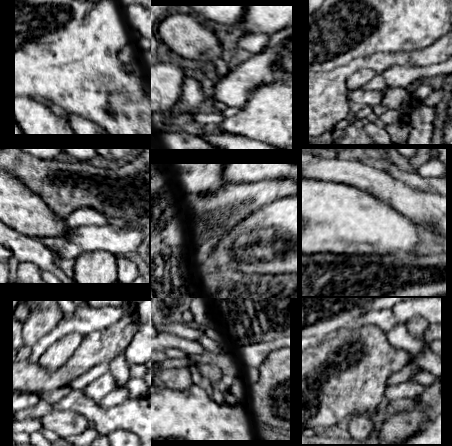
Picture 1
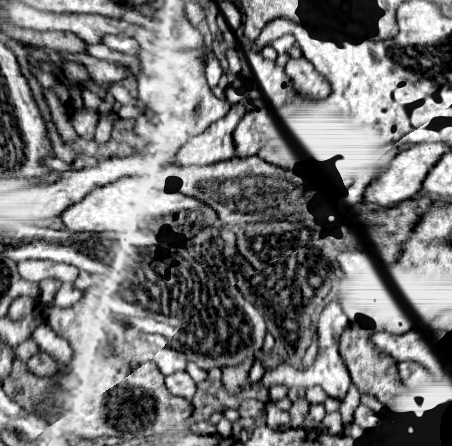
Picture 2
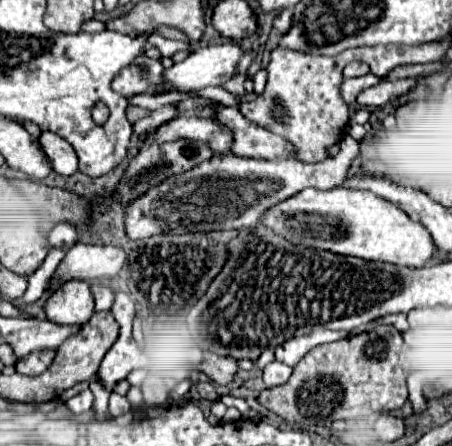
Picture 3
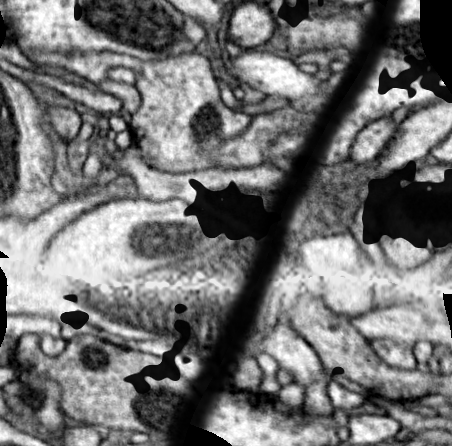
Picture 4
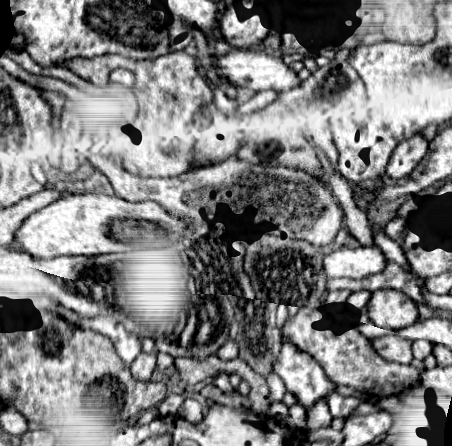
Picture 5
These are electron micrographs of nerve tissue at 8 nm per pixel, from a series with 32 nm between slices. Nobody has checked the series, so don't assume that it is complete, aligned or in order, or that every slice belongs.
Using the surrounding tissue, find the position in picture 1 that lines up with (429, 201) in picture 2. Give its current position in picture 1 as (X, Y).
(4, 156)

